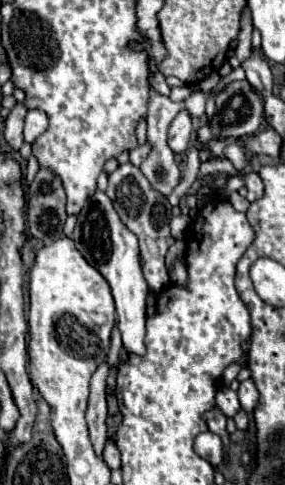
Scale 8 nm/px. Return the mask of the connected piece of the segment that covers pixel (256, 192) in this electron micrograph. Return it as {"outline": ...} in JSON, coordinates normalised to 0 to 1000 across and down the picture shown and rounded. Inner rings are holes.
{"outline":[[[895,353],[860,361],[860,386],[874,390],[874,398],[867,398],[874,414],[895,414],[895,410],[923,406],[923,373],[916,373],[916,365]]]}

